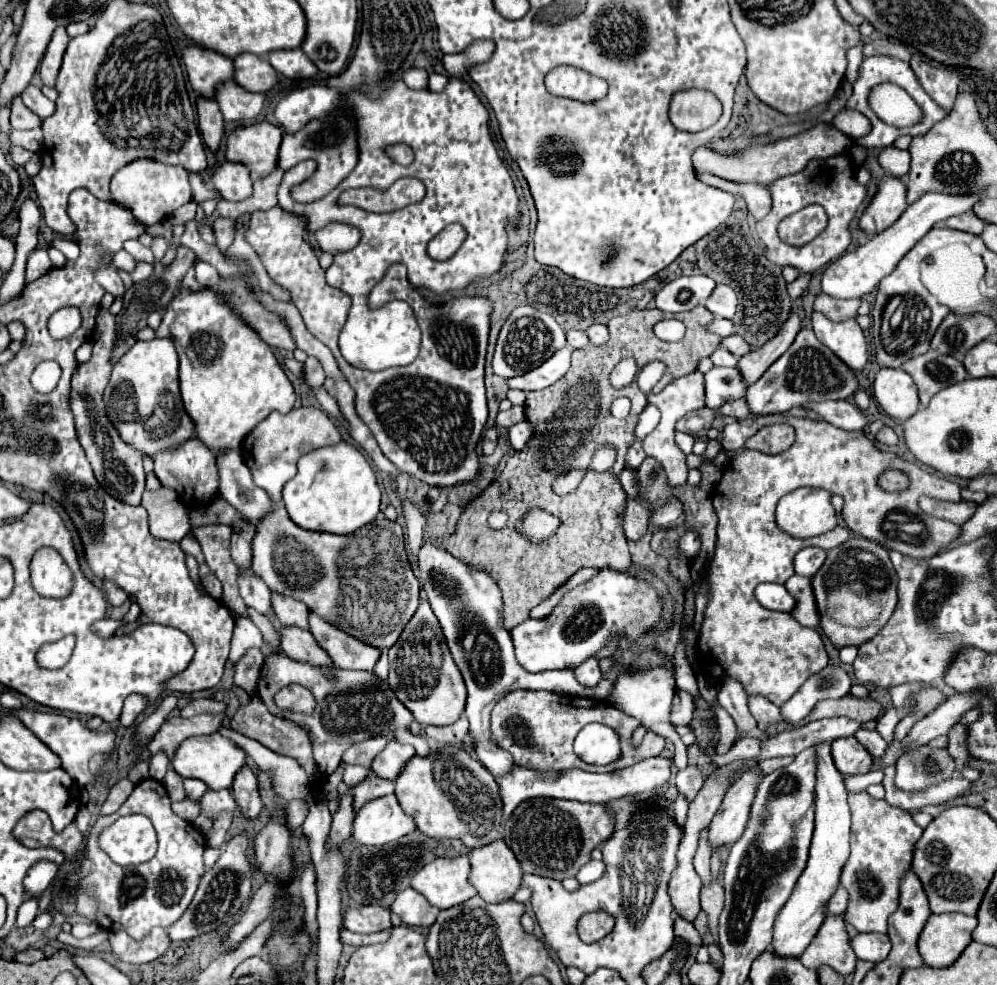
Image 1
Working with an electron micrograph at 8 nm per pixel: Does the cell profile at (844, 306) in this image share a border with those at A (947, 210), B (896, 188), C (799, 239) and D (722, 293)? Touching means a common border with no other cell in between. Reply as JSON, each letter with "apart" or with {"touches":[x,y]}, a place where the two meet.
{"A":{"touches":[840,297]},"B":"apart","C":"apart","D":"apart"}

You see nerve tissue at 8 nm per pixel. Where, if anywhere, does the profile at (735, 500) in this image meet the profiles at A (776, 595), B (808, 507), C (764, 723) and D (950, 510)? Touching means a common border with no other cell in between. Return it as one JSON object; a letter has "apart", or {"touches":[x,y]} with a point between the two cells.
{"A":{"touches":[761,604]},"B":{"touches":[794,535]},"C":{"touches":[767,699]},"D":{"touches":[935,516]}}

